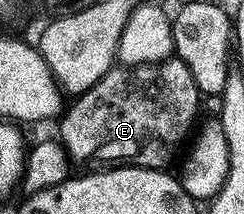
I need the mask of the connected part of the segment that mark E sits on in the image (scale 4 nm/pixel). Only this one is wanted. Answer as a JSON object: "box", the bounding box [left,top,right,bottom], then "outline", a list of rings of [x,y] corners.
{"box":[57,57,201,171],"outline":[[[172,57],[164,63],[150,63],[140,67],[116,65],[105,73],[105,77],[101,77],[101,81],[97,81],[97,85],[70,100],[69,106],[58,120],[60,123],[57,138],[67,151],[68,159],[75,165],[126,165],[161,171],[170,168],[175,154],[179,150],[180,154],[192,138],[198,115],[201,115],[201,92],[185,61]]]}

